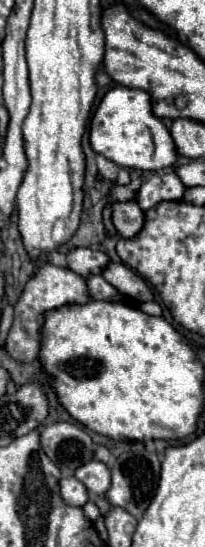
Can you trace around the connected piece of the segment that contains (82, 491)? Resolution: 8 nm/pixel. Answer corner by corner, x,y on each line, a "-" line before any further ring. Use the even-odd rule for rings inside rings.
76,477
60,479
60,495
62,495
64,503
68,503
72,507
84,507
84,503
88,501
88,491

